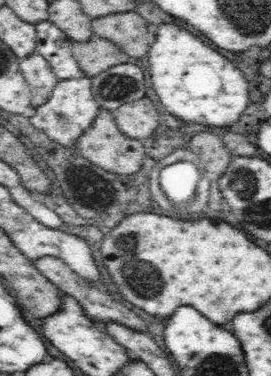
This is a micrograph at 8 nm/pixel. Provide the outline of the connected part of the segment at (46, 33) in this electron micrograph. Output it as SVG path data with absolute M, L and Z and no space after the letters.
M49 19L36 25L37 43L35 51L44 56L50 68L60 80L87 76L80 69L72 53L71 40Z

